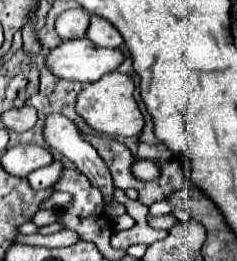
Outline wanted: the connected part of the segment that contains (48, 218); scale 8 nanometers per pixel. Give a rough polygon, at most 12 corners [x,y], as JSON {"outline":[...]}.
{"outline":[[38,210],[32,216],[36,226],[52,224],[58,218],[56,210]]}

